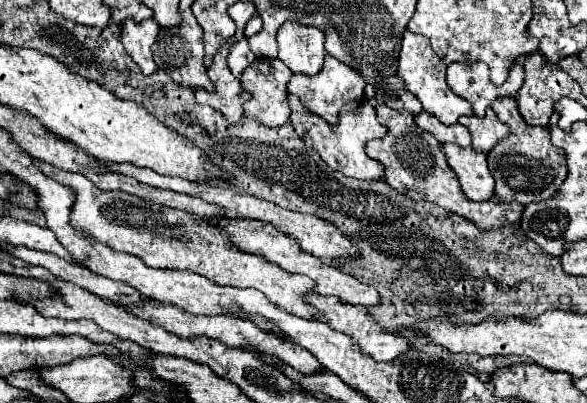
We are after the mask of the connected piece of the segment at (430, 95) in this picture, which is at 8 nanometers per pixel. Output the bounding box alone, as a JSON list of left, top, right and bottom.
[399,30,473,126]

